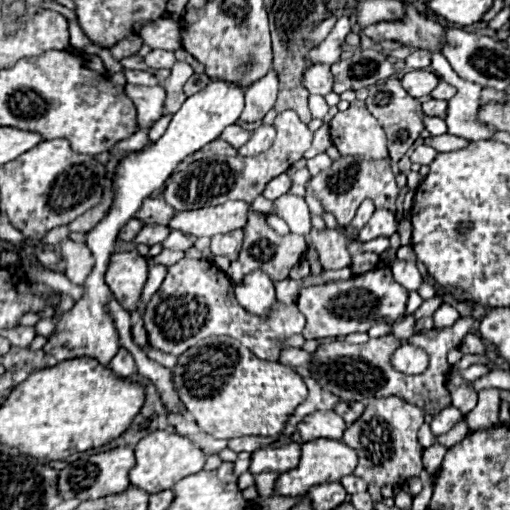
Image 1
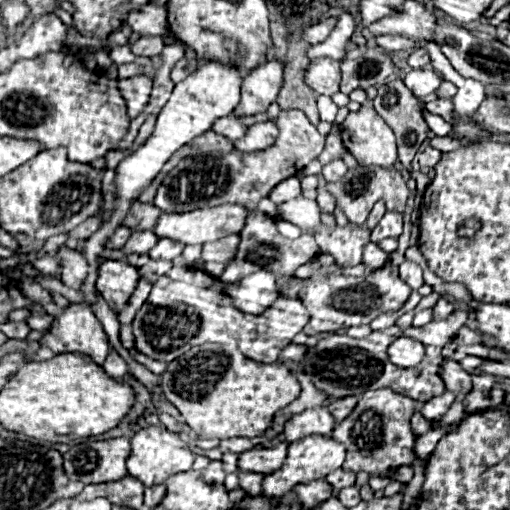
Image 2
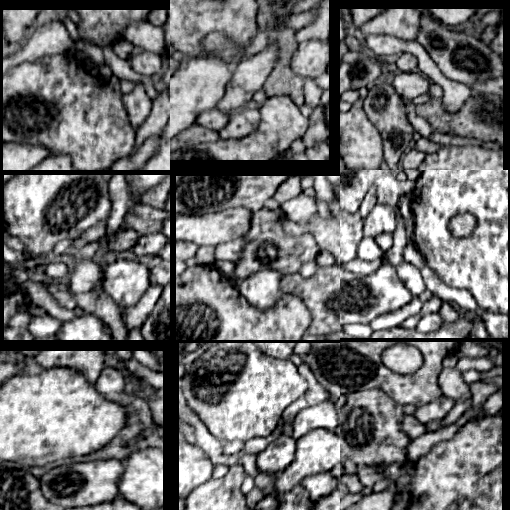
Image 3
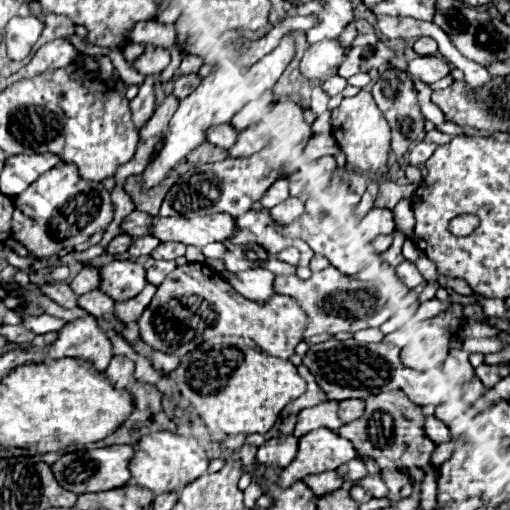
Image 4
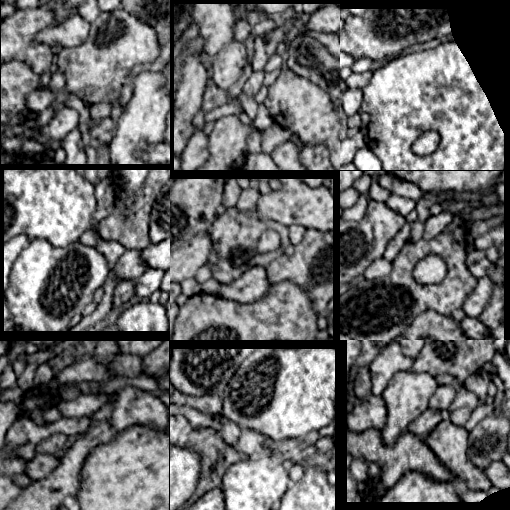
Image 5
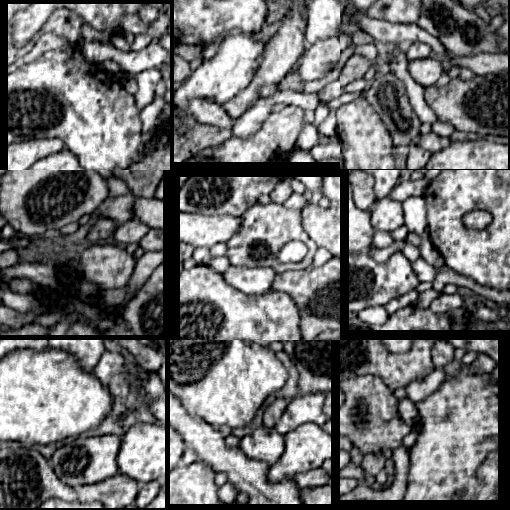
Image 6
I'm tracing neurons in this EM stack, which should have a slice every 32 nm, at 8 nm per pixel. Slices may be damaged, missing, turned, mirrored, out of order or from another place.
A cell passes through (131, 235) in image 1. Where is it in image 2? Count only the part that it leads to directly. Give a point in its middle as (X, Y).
(121, 237)

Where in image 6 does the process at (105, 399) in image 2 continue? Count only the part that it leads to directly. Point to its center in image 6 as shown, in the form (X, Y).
(45, 398)

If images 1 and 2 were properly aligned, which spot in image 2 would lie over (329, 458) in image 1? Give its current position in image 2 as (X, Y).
(315, 457)

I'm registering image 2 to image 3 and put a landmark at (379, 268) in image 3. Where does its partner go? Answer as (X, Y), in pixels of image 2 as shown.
(383, 270)

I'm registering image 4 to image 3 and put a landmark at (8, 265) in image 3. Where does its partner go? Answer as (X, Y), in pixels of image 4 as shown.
(10, 269)

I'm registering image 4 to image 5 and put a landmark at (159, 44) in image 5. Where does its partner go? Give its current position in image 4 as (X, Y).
(266, 16)

